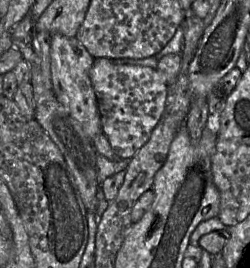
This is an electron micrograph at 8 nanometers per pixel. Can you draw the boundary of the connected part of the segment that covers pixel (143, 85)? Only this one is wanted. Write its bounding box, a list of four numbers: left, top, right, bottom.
[89,57,168,160]

